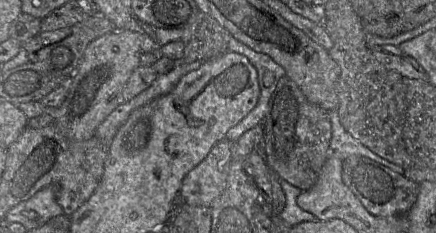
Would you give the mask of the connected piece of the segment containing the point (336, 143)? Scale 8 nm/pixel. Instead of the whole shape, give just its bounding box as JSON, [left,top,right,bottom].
[328,110,404,175]

